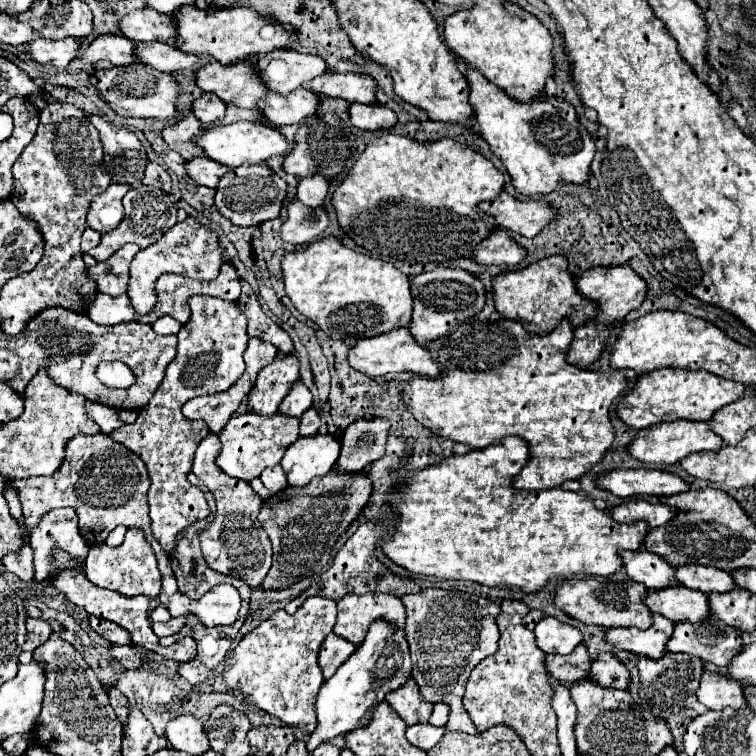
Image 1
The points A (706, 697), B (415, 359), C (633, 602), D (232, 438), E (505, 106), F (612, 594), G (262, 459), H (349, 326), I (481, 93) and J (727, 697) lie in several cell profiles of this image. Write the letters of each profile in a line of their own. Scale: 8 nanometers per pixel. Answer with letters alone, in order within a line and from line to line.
A J
B
C F
D G
E I
H

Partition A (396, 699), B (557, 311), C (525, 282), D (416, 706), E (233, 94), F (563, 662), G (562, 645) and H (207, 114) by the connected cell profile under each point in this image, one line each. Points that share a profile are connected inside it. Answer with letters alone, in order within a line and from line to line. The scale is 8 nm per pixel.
A D
B C
E
F
G
H

